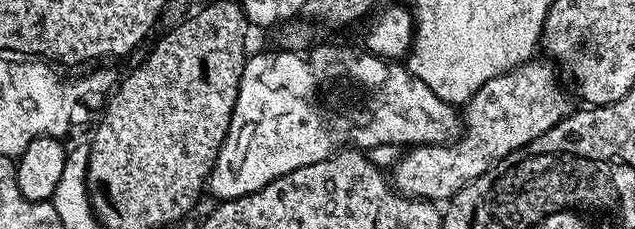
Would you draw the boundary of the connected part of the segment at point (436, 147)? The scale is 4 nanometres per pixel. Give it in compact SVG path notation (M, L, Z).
M532 58L527 63L485 82L485 86L481 86L481 90L477 90L477 94L465 105L465 131L459 139L450 144L420 144L408 147L393 167L394 187L405 196L414 196L416 200L440 202L439 200L447 200L450 196L458 197L464 186L479 176L484 176L496 162L533 142L538 136L545 134L545 130L557 126L557 122L561 122L572 111L572 97L567 97L558 88L560 77L556 69L550 63L547 64L542 64L539 58Z

